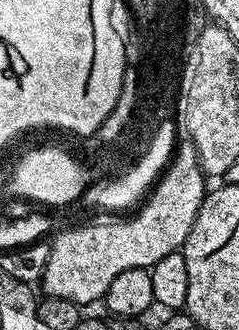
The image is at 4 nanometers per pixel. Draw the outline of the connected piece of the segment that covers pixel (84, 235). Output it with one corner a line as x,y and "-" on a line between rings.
191,142
175,149
170,163
147,193
146,199
131,213
129,220
108,220
105,224
84,224
81,228
57,231
51,237
50,262
46,262
42,290
44,296
66,298
87,306
103,301
110,282
122,270
151,269
166,254
181,251
194,226
194,218
206,195
206,177

